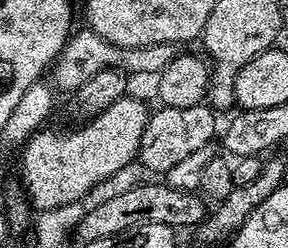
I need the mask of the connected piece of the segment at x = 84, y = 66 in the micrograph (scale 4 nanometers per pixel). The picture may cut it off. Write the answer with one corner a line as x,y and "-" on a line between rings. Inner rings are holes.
83,28
83,30
78,29
70,35
52,65
51,76
53,74
56,82
54,82
54,85
59,90
61,88
76,92
89,82
95,74
99,74
107,68
115,68
130,75
132,73
158,75
178,54
178,45
173,43
156,43
155,46
137,48
117,47
113,43
107,42
101,35
95,34
92,29

